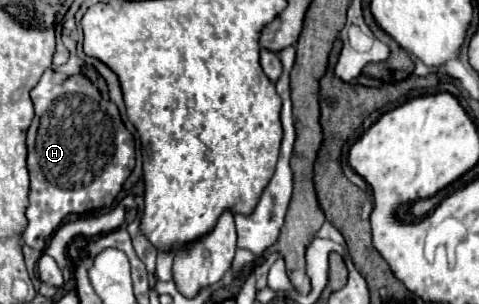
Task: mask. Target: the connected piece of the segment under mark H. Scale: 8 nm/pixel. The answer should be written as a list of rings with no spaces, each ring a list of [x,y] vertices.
[[[47,69],[31,91],[31,101],[35,107],[35,119],[27,131],[31,189],[25,211],[27,227],[21,239],[29,247],[43,251],[47,237],[53,235],[67,215],[83,215],[109,207],[115,201],[135,167],[135,149],[133,135],[125,129],[117,105],[103,101],[85,75],[53,83],[51,69]]]

